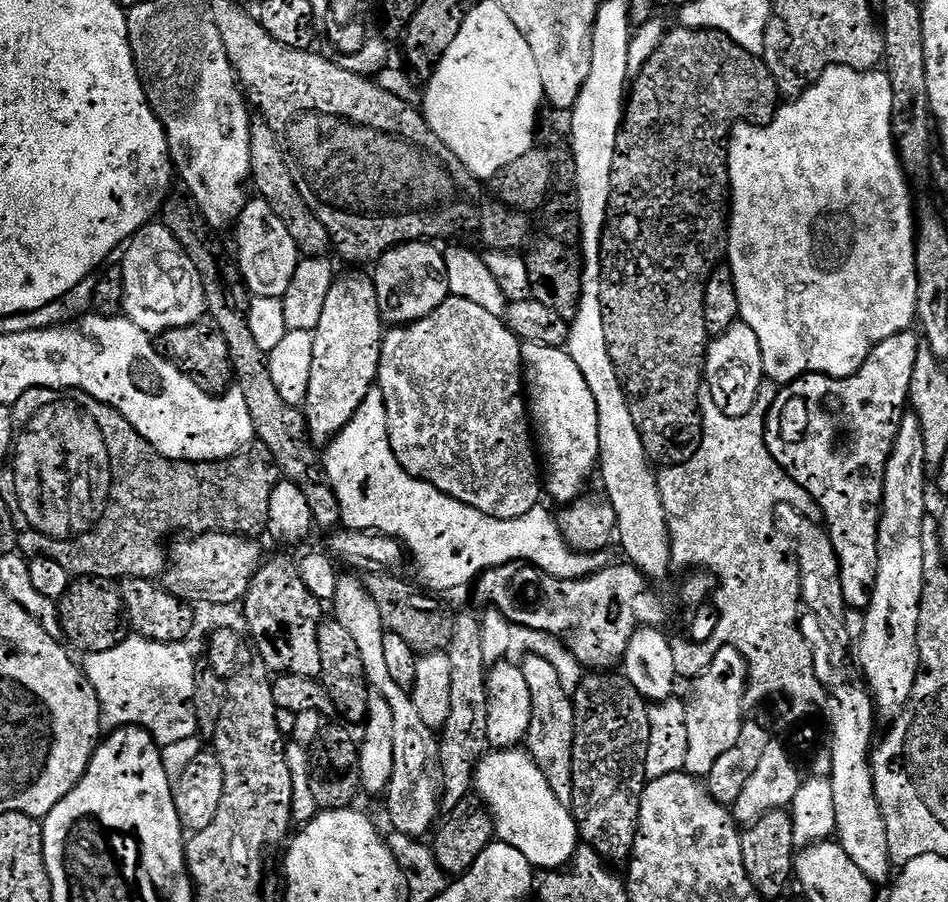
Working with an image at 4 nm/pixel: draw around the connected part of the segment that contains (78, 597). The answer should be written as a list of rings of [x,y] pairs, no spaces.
[[[81,576],[73,579],[66,594],[60,597],[58,607],[63,639],[73,649],[76,647],[80,654],[110,650],[115,644],[120,643],[120,631],[126,628],[124,599],[109,581],[103,580],[100,576]]]

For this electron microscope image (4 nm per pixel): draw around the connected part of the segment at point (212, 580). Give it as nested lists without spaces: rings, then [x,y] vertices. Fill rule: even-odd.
[[[206,532],[180,538],[170,548],[170,563],[162,577],[163,587],[185,602],[201,600],[204,604],[232,604],[243,601],[250,582],[262,563],[255,539],[225,532]]]

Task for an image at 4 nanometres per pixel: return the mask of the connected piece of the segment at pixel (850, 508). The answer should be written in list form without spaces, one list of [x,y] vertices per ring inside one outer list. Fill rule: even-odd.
[[[915,331],[899,332],[898,334],[894,334],[894,338],[886,338],[886,342],[878,345],[866,358],[866,362],[862,367],[853,376],[848,376],[845,380],[838,380],[834,376],[809,374],[800,377],[799,380],[792,381],[790,384],[785,384],[777,391],[776,400],[768,411],[768,421],[764,423],[766,446],[773,458],[778,462],[778,466],[782,466],[782,470],[786,470],[786,474],[790,474],[790,478],[794,478],[794,482],[798,482],[798,486],[802,486],[811,494],[813,501],[818,502],[818,508],[820,504],[825,518],[829,520],[827,523],[830,525],[832,545],[842,553],[840,558],[840,577],[844,583],[844,602],[852,610],[856,610],[856,608],[867,610],[874,594],[876,575],[878,574],[878,526],[880,525],[880,507],[884,504],[886,466],[888,465],[888,459],[892,453],[892,447],[896,441],[900,424],[903,422],[906,409],[909,407],[908,391],[910,390],[910,374],[914,374],[914,358],[918,358],[918,350],[921,346],[921,337]]]

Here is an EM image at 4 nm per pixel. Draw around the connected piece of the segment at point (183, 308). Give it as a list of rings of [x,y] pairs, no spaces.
[[[149,222],[132,237],[124,256],[123,315],[149,334],[195,324],[205,315],[202,278],[186,250],[160,222]]]

